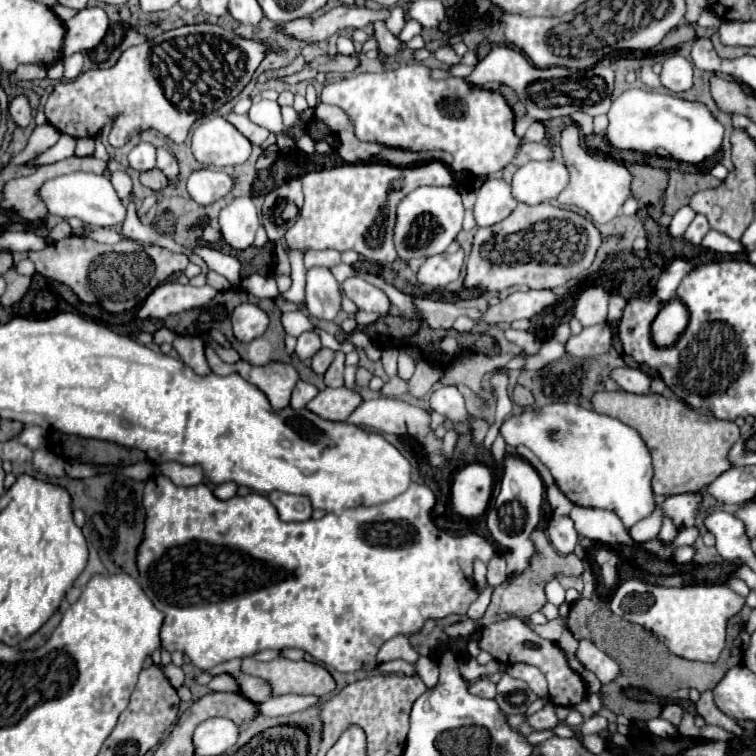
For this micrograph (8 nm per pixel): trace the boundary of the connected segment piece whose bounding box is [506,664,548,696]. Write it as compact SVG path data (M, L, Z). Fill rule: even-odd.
M512 664L506 668L506 672L512 676L512 678L520 678L524 680L532 692L536 696L548 696L548 686L546 686L546 676L536 668L536 666L530 666L530 664Z

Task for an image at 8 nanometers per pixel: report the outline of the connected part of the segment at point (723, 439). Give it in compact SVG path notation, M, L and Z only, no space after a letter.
M604 390L592 396L592 408L600 414L618 418L620 422L640 432L652 454L652 490L660 496L694 492L714 482L722 472L730 468L726 454L728 448L740 438L740 428L734 422L718 420L712 414L700 414L680 400L664 398L660 394L636 396L624 390Z

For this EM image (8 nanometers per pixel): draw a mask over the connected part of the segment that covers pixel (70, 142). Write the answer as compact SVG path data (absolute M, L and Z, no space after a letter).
M62 134L62 138L60 138L52 148L48 148L48 150L42 152L42 154L38 154L38 156L36 156L34 160L30 160L26 166L36 168L36 166L44 166L44 164L52 164L52 162L58 162L58 160L64 160L64 158L68 158L68 156L74 154L74 146L76 146L76 138Z

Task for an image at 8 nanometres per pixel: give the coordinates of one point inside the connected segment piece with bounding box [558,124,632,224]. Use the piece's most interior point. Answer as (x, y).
(599, 186)

